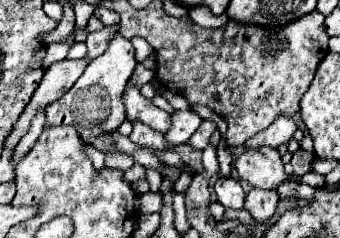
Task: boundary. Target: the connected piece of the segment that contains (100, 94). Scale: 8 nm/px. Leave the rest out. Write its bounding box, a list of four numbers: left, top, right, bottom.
[47,33,137,143]

